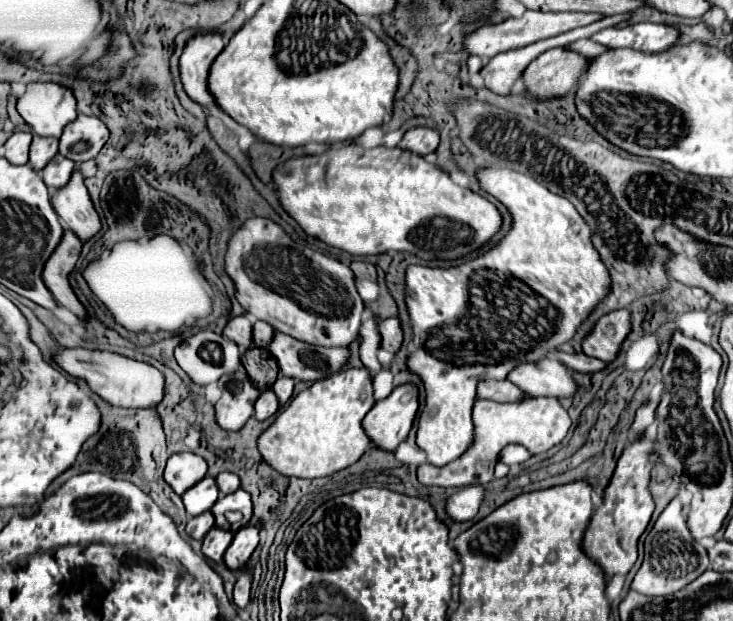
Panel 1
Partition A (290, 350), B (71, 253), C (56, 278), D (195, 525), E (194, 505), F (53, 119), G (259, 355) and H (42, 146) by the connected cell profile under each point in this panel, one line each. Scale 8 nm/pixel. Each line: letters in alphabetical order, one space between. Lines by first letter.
A
B C
D
E
F
G
H

